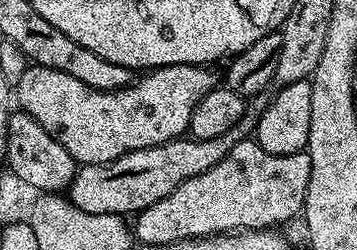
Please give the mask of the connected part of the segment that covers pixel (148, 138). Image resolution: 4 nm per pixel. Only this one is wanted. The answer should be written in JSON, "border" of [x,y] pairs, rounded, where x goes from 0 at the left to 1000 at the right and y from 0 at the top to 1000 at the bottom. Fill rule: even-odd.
{"border":[[[78,256],[67,296],[48,344],[48,404],[59,416],[62,448],[76,452],[104,492],[115,492],[115,508],[126,508],[126,524],[137,524],[137,540],[148,540],[148,556],[160,556],[160,572],[171,572],[171,588],[182,588],[182,604],[193,604],[193,620],[204,620],[204,636],[224,664],[280,660],[283,652],[305,652],[317,636],[328,636],[353,612],[373,604],[395,604],[406,588],[440,588],[451,572],[473,572],[476,564],[510,552],[515,536],[535,512],[535,480],[541,476],[541,428],[552,428],[552,412],[563,412],[563,396],[574,396],[574,380],[585,380],[591,356],[605,352],[608,324],[591,296],[588,272],[566,260],[465,260],[448,276],[426,276],[403,288],[392,316],[370,320],[367,336],[345,344],[342,356],[263,356],[238,332],[227,332],[227,316],[204,316],[204,300],[182,300],[182,284],[160,284],[140,276],[123,260]]]}

